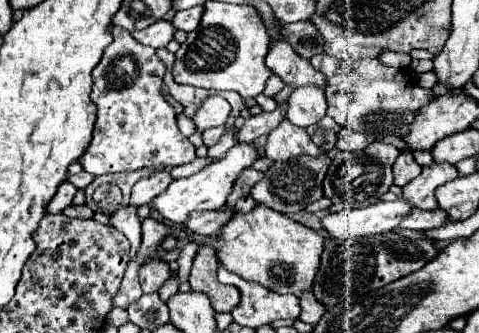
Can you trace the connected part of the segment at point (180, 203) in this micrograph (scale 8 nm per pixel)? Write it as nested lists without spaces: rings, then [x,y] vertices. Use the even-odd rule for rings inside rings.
[[[236,144],[234,148],[228,150],[228,154],[222,160],[212,162],[210,166],[206,166],[198,174],[174,180],[168,186],[168,190],[164,190],[160,196],[156,196],[150,202],[150,208],[160,212],[160,216],[166,218],[172,224],[182,224],[188,218],[188,214],[196,212],[196,210],[218,210],[218,208],[222,208],[226,204],[226,198],[228,198],[228,194],[232,190],[236,174],[240,174],[244,168],[252,166],[252,162],[256,158],[258,158],[258,154],[256,154],[252,144]]]

